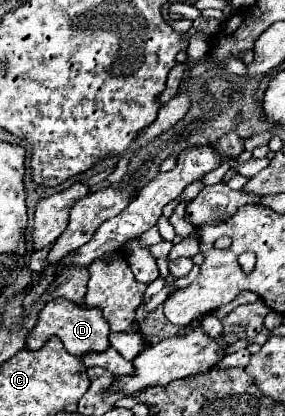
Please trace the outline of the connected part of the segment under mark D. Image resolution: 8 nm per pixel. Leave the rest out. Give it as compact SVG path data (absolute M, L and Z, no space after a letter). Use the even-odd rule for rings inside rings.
M63 299L51 301L47 307L43 307L35 329L27 337L27 349L37 351L53 335L57 335L63 341L65 351L75 357L83 357L87 353L103 353L105 349L109 349L109 325L103 313L99 313L97 309L87 309L85 305L83 307L69 305Z

